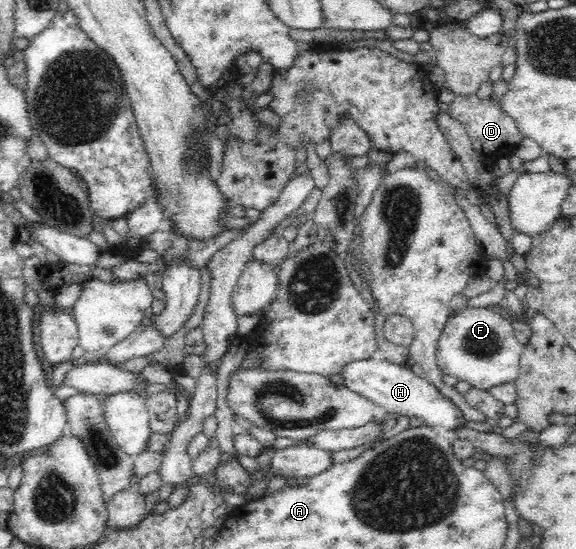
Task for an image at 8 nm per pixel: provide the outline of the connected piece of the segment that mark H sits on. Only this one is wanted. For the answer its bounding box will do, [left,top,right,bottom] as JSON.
[340,358,467,434]

